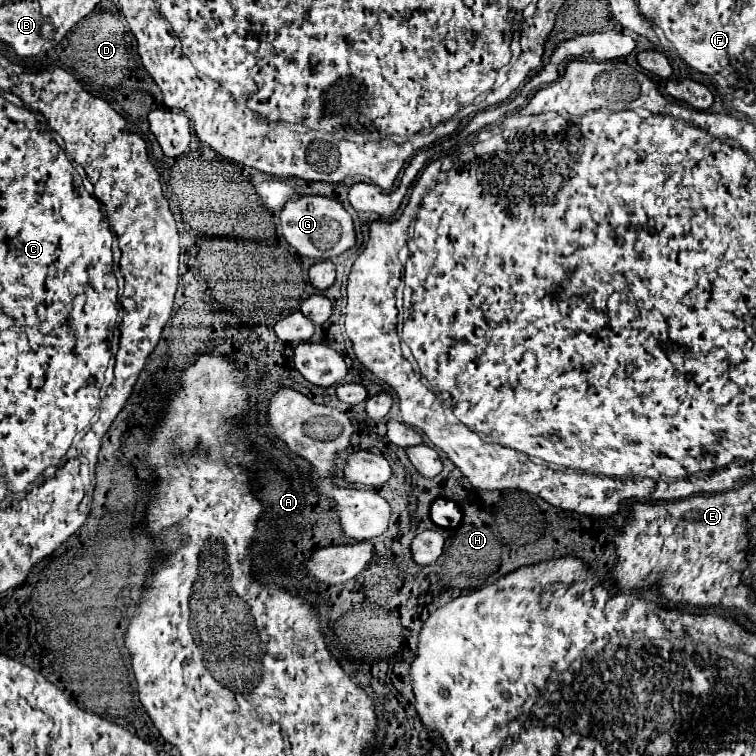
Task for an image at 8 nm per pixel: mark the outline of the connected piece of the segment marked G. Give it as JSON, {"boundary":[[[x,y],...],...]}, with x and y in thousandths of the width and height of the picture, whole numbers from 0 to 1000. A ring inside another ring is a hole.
{"boundary":[[[401,258],[396,263],[380,266],[372,279],[372,308],[377,319],[388,329],[393,329],[393,335],[422,345],[451,337],[470,324],[470,303],[464,284],[446,263],[430,258]]]}

